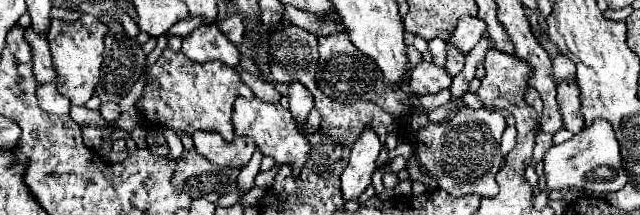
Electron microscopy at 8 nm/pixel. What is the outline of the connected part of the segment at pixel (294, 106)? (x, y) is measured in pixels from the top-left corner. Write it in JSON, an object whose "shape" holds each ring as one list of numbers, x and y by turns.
{"shape":[[292,82,288,86,288,102,289,109,300,122,306,120,308,112,314,106,314,98,310,94,310,90,306,86,302,86,300,82]]}

